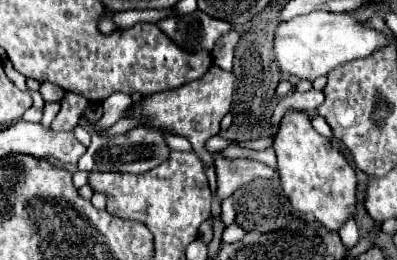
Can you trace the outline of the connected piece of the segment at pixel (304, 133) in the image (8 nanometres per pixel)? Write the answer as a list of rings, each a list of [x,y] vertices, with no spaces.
[[[298,109],[286,111],[272,147],[278,157],[276,171],[292,207],[300,213],[312,213],[326,229],[338,231],[356,213],[356,175],[346,157],[312,127],[310,115]]]

